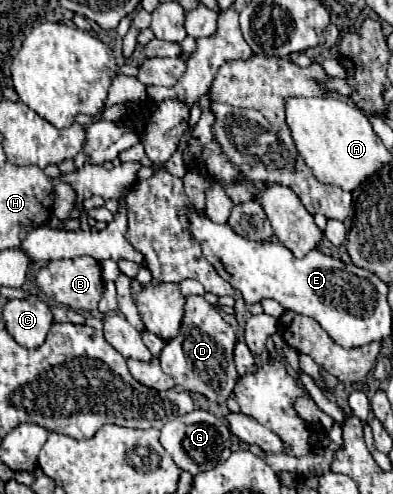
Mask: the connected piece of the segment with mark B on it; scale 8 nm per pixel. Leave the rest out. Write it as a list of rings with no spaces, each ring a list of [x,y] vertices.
[[[79,256],[69,260],[51,260],[45,268],[37,272],[37,286],[49,298],[65,304],[73,310],[97,310],[97,304],[103,296],[103,280],[101,280],[101,266],[91,256]]]

